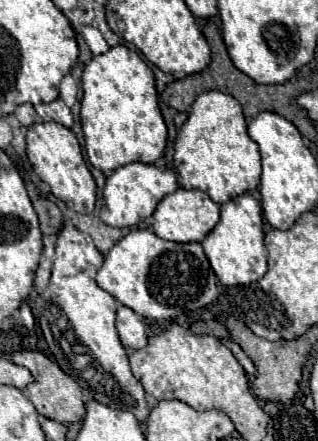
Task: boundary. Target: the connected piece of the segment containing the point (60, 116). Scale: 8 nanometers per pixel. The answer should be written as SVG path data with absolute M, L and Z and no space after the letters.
M57 98L57 100L49 102L49 104L38 104L34 106L34 109L42 120L63 124L65 128L73 126L73 114L71 114L71 110L65 106L65 102L61 98Z

